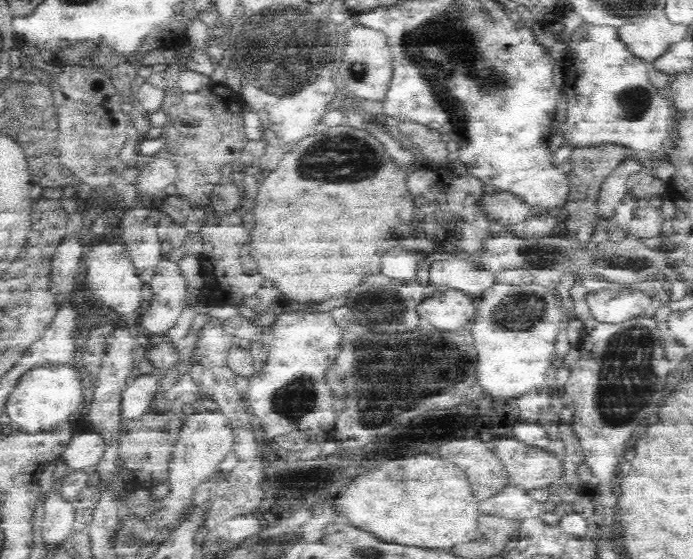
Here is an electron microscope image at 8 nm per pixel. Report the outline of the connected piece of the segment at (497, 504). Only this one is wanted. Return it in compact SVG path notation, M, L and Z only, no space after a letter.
M509 483L496 496L483 500L477 507L480 515L501 516L520 522L538 517L547 506L534 500L524 489Z

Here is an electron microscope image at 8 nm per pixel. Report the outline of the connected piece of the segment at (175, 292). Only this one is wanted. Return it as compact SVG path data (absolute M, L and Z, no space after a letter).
M161 260L150 282L153 297L141 310L142 338L165 335L186 308L188 290L178 264Z

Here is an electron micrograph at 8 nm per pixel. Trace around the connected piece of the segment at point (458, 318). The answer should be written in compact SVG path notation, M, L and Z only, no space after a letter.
M448 290L448 292L436 292L434 296L425 298L421 303L418 303L417 313L419 320L426 325L444 332L461 332L469 329L470 320L475 318L476 300L468 296L465 292L460 290Z

